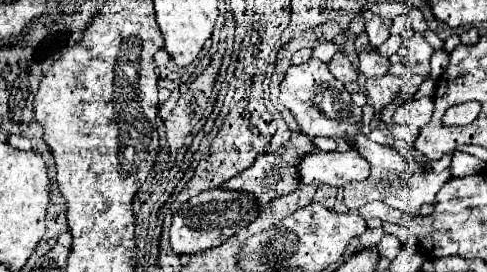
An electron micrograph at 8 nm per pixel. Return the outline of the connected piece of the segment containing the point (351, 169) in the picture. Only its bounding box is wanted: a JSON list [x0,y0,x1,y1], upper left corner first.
[299,150,369,186]

